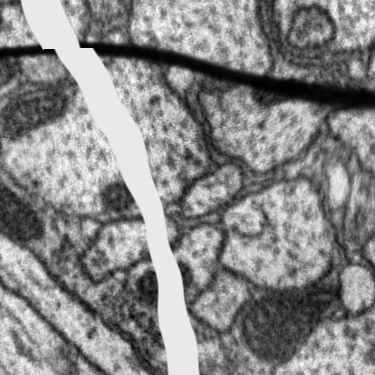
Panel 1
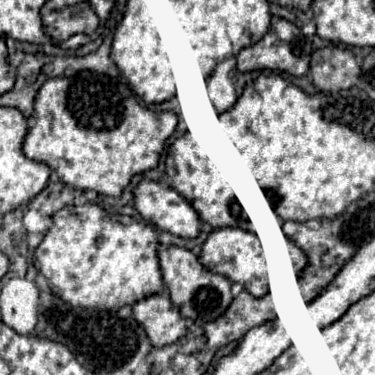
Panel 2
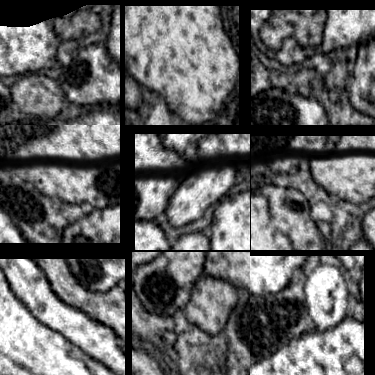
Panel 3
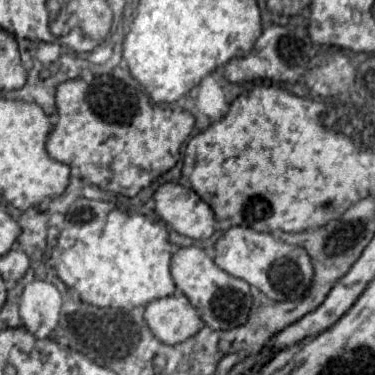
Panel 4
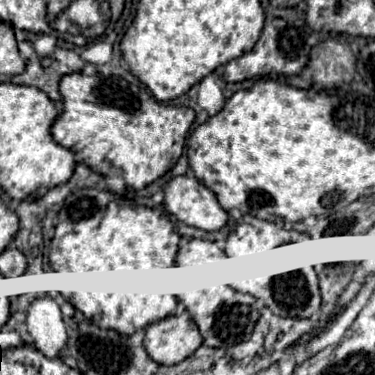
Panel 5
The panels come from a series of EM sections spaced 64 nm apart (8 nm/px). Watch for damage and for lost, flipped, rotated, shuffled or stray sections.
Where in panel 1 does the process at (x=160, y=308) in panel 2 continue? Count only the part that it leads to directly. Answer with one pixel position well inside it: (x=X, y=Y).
(x=218, y=307)

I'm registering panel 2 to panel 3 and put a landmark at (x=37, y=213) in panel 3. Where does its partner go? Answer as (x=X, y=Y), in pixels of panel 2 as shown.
(x=344, y=239)

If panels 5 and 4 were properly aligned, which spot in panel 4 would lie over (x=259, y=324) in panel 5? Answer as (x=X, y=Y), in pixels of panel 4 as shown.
(x=259, y=314)

